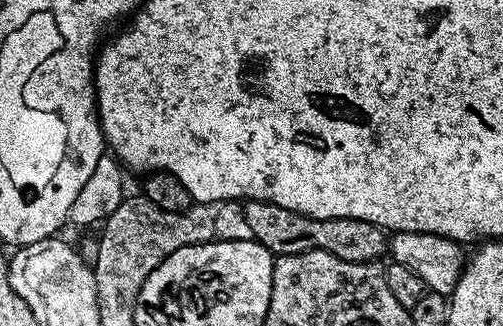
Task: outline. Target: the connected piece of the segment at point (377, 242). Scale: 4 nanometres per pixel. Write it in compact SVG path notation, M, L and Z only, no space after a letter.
M247 201L241 208L252 229L253 240L279 257L300 255L304 251L319 249L328 251L328 255L336 255L336 259L344 259L348 263L364 263L378 261L382 256L385 258L388 253L387 230L364 219L314 221L308 215L288 211L288 207L276 207L276 203L267 201Z

